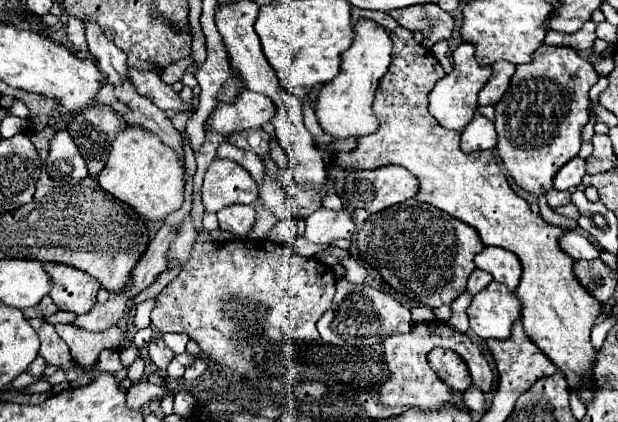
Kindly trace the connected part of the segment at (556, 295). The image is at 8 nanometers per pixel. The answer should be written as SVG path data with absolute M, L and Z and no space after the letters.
M401 26L388 33L393 42L392 64L382 76L372 104L378 130L358 138L358 146L352 152L332 154L332 166L356 172L398 164L418 178L418 200L476 228L484 244L512 250L522 262L522 280L516 296L522 304L524 330L558 370L564 372L570 390L574 390L580 384L582 372L586 370L590 374L596 358L596 350L590 344L590 330L600 316L602 304L582 290L572 274L574 260L558 248L558 238L564 232L558 226L546 224L540 214L534 214L528 202L512 190L492 150L464 154L460 148L460 132L442 128L430 114L428 94L444 76L434 54L424 50L422 44L416 44L413 32Z

